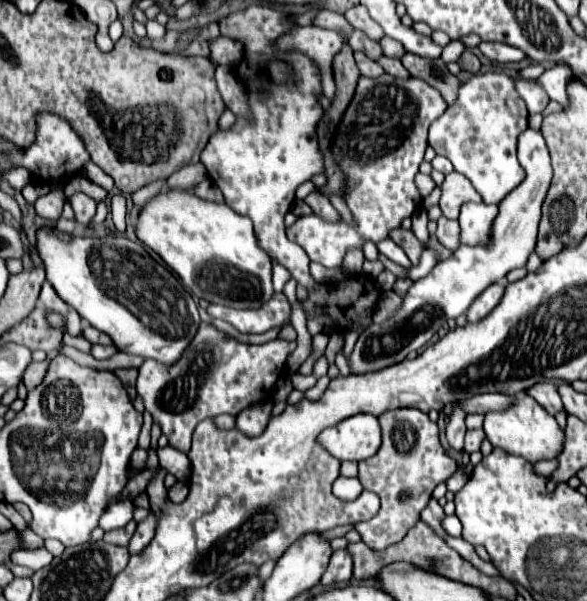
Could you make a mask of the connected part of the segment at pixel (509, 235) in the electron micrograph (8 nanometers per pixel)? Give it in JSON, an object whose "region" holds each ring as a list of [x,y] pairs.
{"region":[[[528,127],[520,135],[518,161],[522,161],[522,167],[526,169],[526,179],[502,199],[500,213],[492,227],[490,245],[458,247],[450,259],[438,263],[424,279],[418,279],[410,287],[402,307],[396,311],[396,315],[390,321],[382,325],[370,325],[370,329],[358,337],[356,347],[350,355],[352,373],[380,371],[384,367],[404,361],[410,351],[422,349],[430,341],[430,337],[440,329],[442,323],[462,315],[486,287],[490,287],[494,281],[504,279],[508,271],[526,265],[530,253],[536,247],[540,209],[552,181],[550,155],[540,131]]]}

